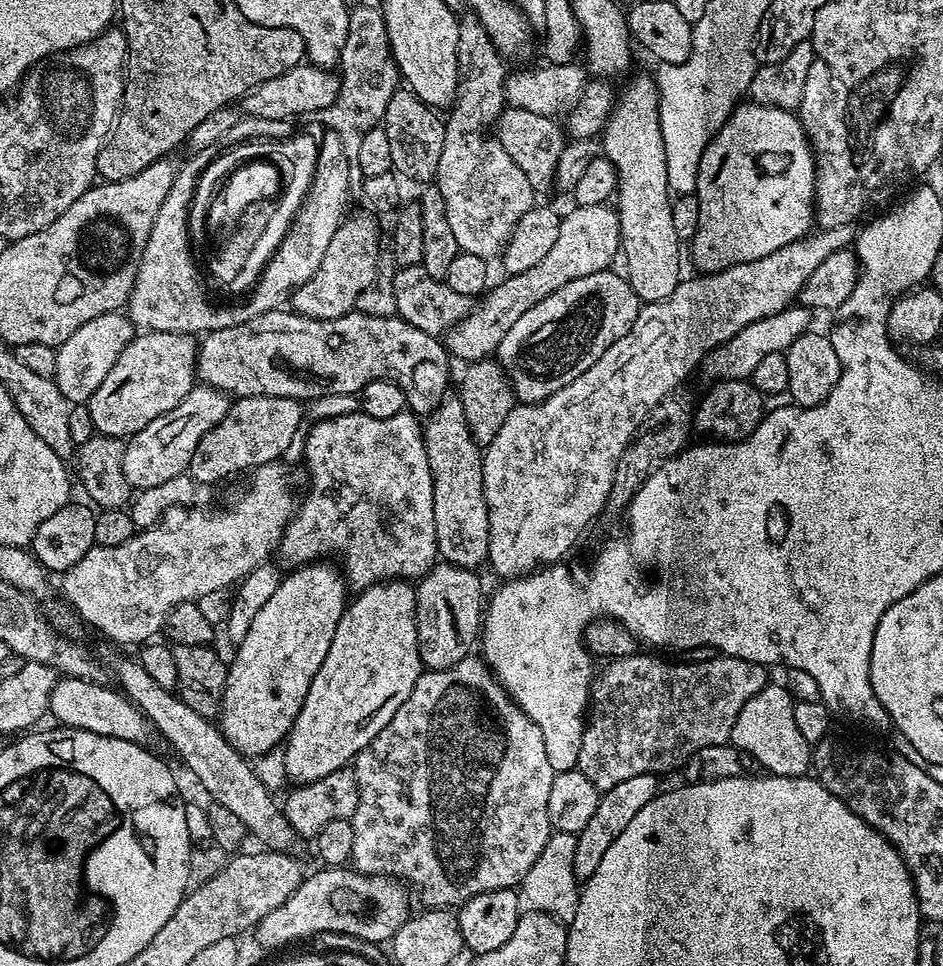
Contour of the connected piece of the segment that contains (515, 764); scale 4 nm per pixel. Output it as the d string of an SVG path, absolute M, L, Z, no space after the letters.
M470 654L462 662L452 668L438 668L421 671L414 690L410 690L410 698L394 710L394 718L386 722L386 726L367 746L356 755L354 771L358 786L358 806L350 817L354 830L353 852L350 864L357 872L366 876L387 876L397 882L416 887L425 909L447 908L459 909L474 894L486 894L490 890L516 888L530 874L530 866L538 862L538 854L552 837L554 825L548 813L550 802L550 786L554 782L557 769L550 766L550 758L546 758L546 742L542 742L542 730L532 721L531 716L517 701L508 695L508 691L500 685L500 681L492 675L492 669L483 659Z

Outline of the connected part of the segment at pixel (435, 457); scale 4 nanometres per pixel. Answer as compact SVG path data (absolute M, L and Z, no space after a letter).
M449 395L427 417L422 431L434 486L434 526L437 555L448 564L476 570L489 552L489 512L482 486L483 453L466 426L461 400Z

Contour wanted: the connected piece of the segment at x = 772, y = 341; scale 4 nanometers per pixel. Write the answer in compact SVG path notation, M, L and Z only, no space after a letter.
M789 306L783 308L778 314L762 318L758 322L750 322L734 338L730 338L724 344L719 344L704 357L702 372L717 380L746 380L754 374L758 362L766 358L766 354L775 352L787 353L788 348L801 334L809 331L813 313L803 306Z

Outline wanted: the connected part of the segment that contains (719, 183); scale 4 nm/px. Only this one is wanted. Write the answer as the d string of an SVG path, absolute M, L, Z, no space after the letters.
M741 102L736 105L730 117L723 126L716 131L715 138L708 143L702 154L702 162L698 166L698 182L696 183L695 194L701 206L701 213L698 214L699 230L690 241L692 248L692 260L697 264L701 273L721 272L730 266L738 266L742 262L754 262L758 258L766 258L766 254L774 254L782 246L790 246L795 240L802 240L809 235L814 228L814 201L816 198L816 157L808 143L808 133L800 124L799 115L787 108L771 108L766 104L755 102Z

